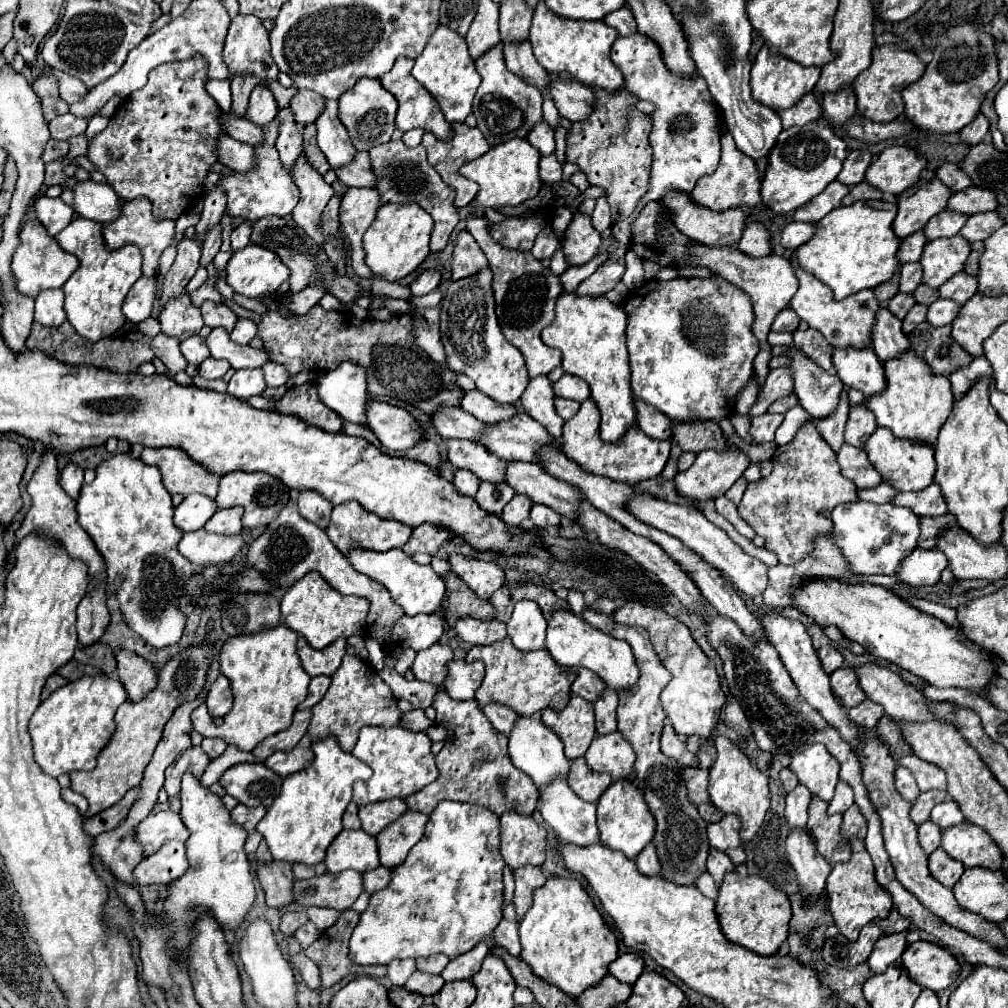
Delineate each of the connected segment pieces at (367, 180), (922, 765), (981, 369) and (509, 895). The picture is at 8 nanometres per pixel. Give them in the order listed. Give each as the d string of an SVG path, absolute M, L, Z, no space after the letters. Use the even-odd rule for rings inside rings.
M357 153L357 159L353 159L349 167L341 167L341 171L337 171L337 177L347 187L375 187L377 183L377 175L373 173L367 153Z
M907 755L899 759L899 765L909 769L919 785L921 791L931 791L931 789L945 789L947 781L945 781L945 773L937 767L931 765L923 759L919 759L917 755Z
M975 357L969 365L955 369L949 377L955 401L959 401L969 391L969 387L973 387L979 381L979 377L985 377L985 371L993 371L985 357Z
M506 865L503 870L503 884L504 884L503 903L505 906L512 902L515 889L513 869L508 865Z

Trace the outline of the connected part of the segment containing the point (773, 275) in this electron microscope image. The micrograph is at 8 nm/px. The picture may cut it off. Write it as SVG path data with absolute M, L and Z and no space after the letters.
M693 243L691 247L687 247L689 253L689 263L681 263L677 267L705 267L709 269L713 275L719 275L721 279L725 279L727 283L739 287L743 293L747 293L751 297L753 303L753 313L755 313L755 321L753 321L753 333L759 340L760 351L753 361L754 372L756 373L760 387L765 384L769 374L769 361L771 360L771 346L767 342L767 335L771 331L771 323L777 317L777 313L789 305L789 299L793 297L793 291L797 291L797 277L793 275L793 267L791 261L781 257L781 255L769 255L765 259L753 259L749 255L743 255L739 249L717 249L717 247L705 247L699 243Z

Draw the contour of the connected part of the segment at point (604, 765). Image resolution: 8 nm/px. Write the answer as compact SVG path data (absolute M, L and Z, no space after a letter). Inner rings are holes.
M619 731L609 735L597 735L585 753L587 765L597 773L609 773L613 781L625 779L635 763L631 745Z

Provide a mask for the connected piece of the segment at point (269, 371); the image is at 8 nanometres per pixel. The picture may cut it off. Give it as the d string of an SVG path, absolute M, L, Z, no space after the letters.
M267 361L263 367L263 373L265 373L265 381L269 387L281 387L289 381L289 371L285 369L283 365L279 363L273 363L273 361Z

